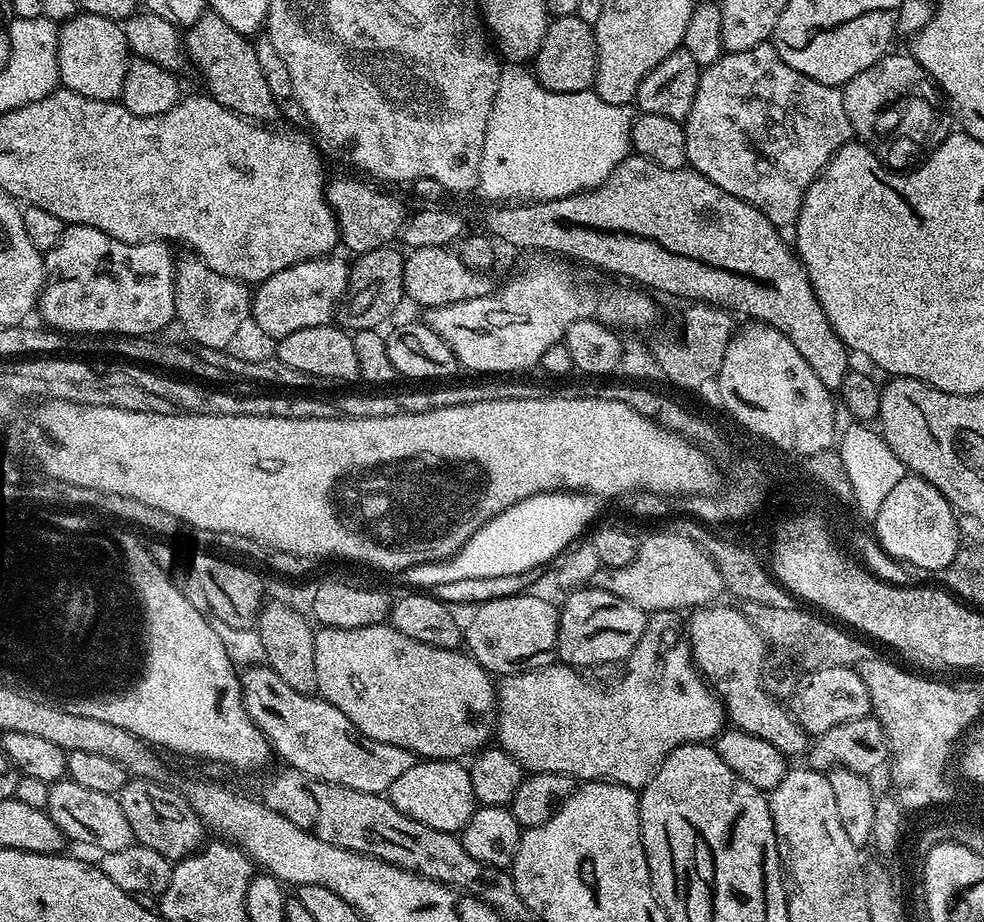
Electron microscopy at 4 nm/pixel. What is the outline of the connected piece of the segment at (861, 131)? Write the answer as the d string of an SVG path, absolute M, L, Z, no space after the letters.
M885 54L842 86L844 106L853 133L871 147L884 167L908 170L948 137L950 116L932 75L912 55L892 55Z

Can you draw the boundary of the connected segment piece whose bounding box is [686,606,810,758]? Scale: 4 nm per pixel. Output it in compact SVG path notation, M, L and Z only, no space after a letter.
M703 606L689 615L692 617L688 620L686 640L700 675L723 702L727 719L744 732L766 738L766 742L778 746L789 758L795 758L799 752L800 755L807 753L808 733L792 719L781 701L772 699L767 690L760 687L760 675L766 670L763 638L743 611L716 607Z

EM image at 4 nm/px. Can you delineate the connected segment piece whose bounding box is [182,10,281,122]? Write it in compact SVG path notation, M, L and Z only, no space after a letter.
M208 10L198 18L198 22L191 24L183 33L182 39L187 59L204 75L207 95L213 100L237 116L253 122L272 122L268 120L279 118L281 105L270 94L270 86L266 83L262 66L258 62L256 45L249 37L238 34L226 26L222 18Z

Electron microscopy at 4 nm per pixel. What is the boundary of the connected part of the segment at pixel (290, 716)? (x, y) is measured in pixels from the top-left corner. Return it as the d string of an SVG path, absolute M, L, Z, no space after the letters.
M252 666L242 676L242 695L244 698L244 709L248 711L248 717L262 730L262 734L272 745L272 751L277 757L284 759L283 763L289 768L296 768L313 776L315 780L325 780L338 786L346 786L350 790L362 790L366 794L379 796L387 793L388 787L393 784L401 774L406 774L410 766L418 763L418 758L410 750L402 750L402 746L390 746L386 742L378 742L374 738L366 738L330 702L326 702L319 695L307 696L291 686L286 686L277 672L273 672L267 666Z

